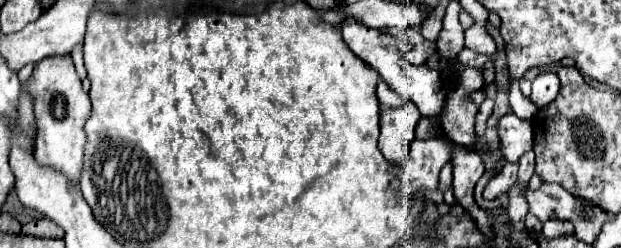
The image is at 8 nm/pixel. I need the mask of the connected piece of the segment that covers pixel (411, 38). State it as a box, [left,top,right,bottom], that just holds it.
[398,29,436,65]

